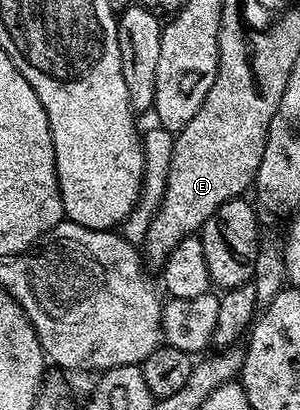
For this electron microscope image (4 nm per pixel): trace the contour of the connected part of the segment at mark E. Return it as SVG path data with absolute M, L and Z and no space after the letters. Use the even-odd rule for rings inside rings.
M219 33L219 61L215 81L203 101L199 105L199 113L187 121L187 125L176 132L171 153L171 169L167 173L167 189L163 193L163 201L157 210L157 216L145 234L143 255L150 268L164 268L165 258L179 245L179 241L196 236L201 226L223 205L232 199L242 198L245 190L254 186L259 161L263 161L263 149L269 132L269 107L259 101L257 91L253 91L253 79L249 79L249 67L245 67L245 43L227 41L227 33Z

